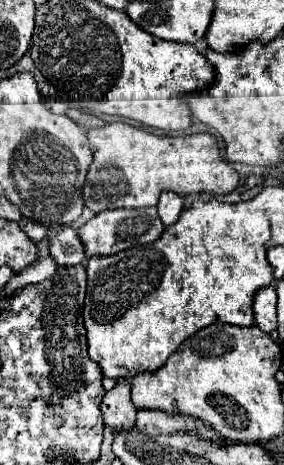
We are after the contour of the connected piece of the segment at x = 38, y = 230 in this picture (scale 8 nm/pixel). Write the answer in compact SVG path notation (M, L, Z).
M23 218L23 220L19 222L19 226L21 226L21 230L23 230L33 242L41 242L41 240L47 236L47 232L49 232L49 228L47 228L45 224L33 222L33 220L29 220L29 218Z

